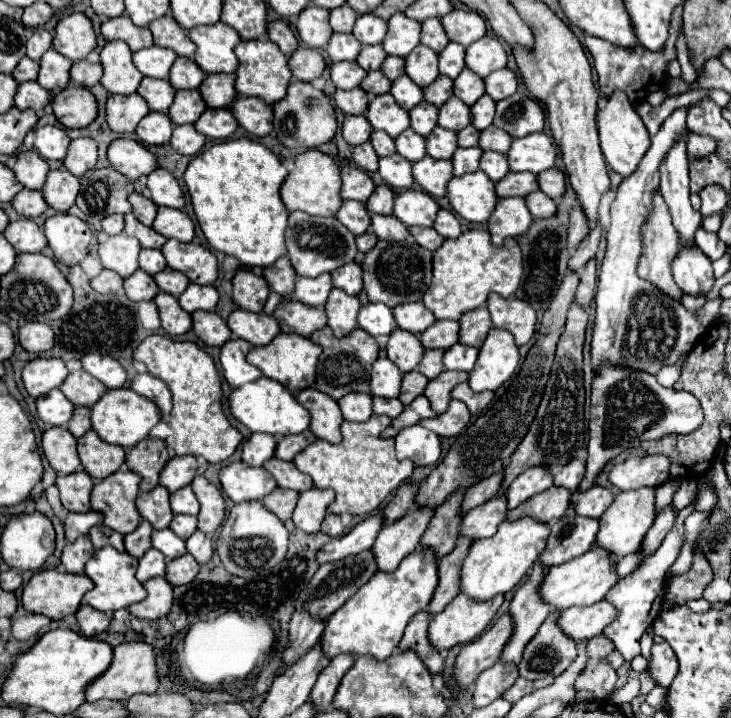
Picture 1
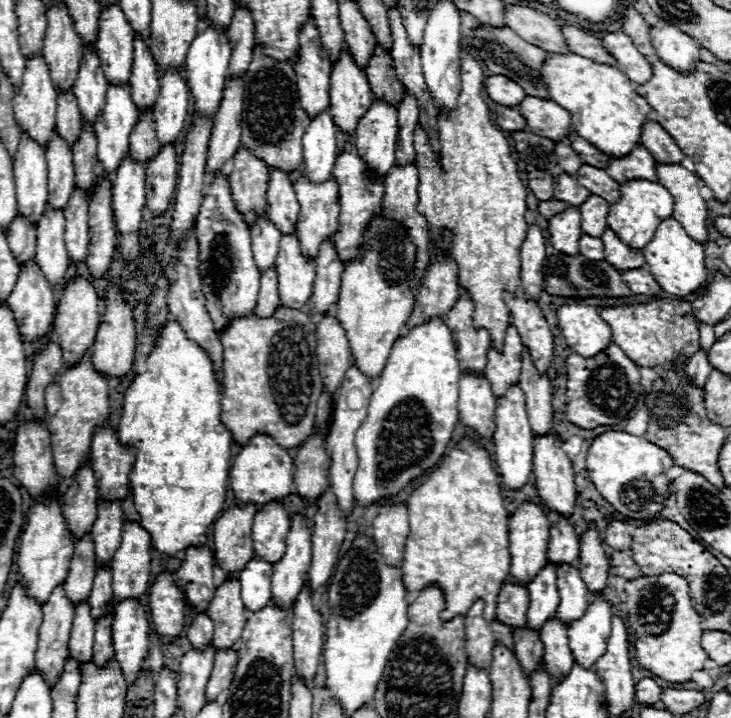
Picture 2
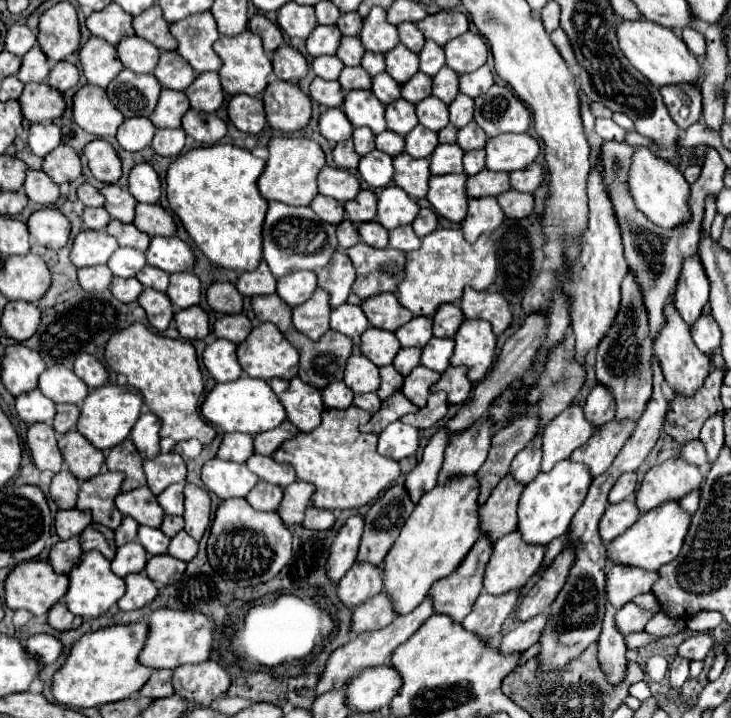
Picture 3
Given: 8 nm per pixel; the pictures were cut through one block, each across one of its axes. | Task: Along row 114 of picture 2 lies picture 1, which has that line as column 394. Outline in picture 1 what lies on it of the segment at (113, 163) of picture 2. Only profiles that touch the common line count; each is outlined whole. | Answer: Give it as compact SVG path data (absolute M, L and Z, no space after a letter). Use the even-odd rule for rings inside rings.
M392 94L374 96L368 104L366 118L374 130L384 130L392 138L396 138L400 132L404 132L410 126L408 112L400 108L396 100L392 100Z

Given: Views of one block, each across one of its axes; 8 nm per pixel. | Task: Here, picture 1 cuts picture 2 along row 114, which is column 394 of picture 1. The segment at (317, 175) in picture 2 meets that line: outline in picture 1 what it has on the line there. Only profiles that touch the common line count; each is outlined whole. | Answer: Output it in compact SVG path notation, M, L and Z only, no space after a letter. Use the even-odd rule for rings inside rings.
M366 304L360 308L358 326L370 332L372 336L388 336L392 330L398 328L392 310L386 304Z

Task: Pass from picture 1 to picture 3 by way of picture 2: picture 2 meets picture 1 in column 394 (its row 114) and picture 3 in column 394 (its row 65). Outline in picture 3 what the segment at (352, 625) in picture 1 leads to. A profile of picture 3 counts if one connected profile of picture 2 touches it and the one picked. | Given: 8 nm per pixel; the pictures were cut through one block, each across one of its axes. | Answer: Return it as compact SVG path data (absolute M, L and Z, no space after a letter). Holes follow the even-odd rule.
M456 476L452 484L438 484L416 504L384 560L384 590L390 594L398 614L412 612L424 600L428 588L452 574L480 538L478 492L476 476Z

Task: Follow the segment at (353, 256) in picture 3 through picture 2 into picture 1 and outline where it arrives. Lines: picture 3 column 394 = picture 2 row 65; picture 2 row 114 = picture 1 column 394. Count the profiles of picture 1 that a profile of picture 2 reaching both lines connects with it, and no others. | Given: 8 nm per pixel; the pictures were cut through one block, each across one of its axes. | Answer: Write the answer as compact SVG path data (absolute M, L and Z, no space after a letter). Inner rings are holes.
M412 236L402 242L386 242L380 240L368 254L362 258L364 270L364 290L368 292L370 302L384 302L390 308L396 308L404 302L422 300L424 292L432 282L432 252L418 246Z

